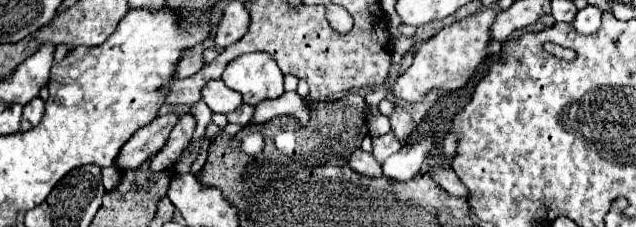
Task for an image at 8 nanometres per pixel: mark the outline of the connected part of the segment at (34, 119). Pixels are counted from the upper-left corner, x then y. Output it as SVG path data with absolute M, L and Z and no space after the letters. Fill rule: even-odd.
M34 98L30 104L24 106L24 114L22 114L22 120L20 120L20 130L26 132L32 126L36 126L42 120L42 114L44 114L44 102L40 98Z

